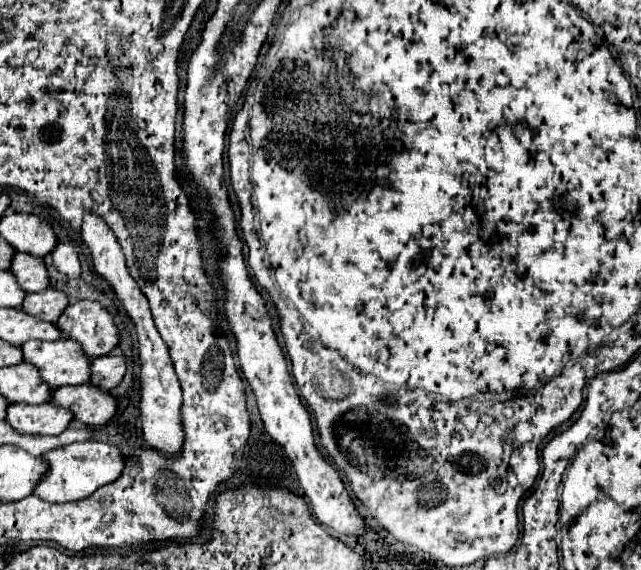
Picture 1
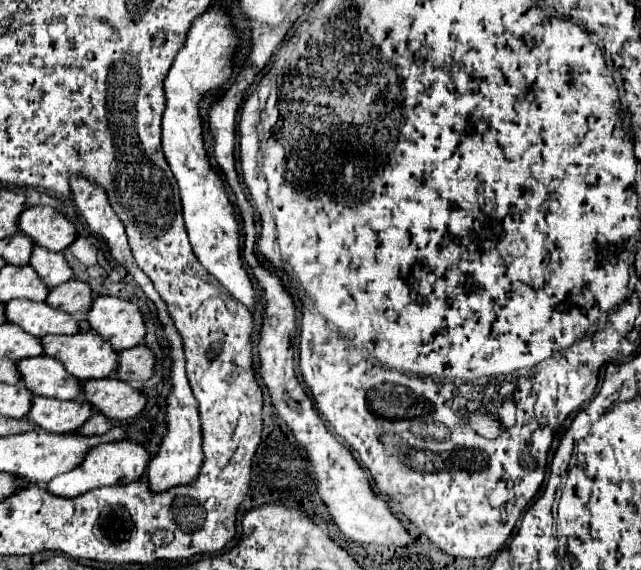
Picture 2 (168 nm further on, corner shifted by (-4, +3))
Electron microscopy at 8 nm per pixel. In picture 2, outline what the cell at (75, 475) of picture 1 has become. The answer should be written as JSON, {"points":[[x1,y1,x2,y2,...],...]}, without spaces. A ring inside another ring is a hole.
{"points":[[116,441,116,443,102,443,90,449,86,455,84,463,66,475,60,475,48,483,48,491,58,495,58,497,76,497,82,495,90,489,96,487,106,487,106,485,118,485,118,483,132,483,142,479,146,467,150,461,150,453,140,445,132,441]]}

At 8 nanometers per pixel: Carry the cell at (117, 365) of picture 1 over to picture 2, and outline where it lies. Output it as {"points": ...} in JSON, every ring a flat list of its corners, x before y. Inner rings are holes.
{"points":[[136,345,120,353,118,377,126,383,136,381,136,379,146,381,154,375,154,367,156,367,154,353,146,345]]}

